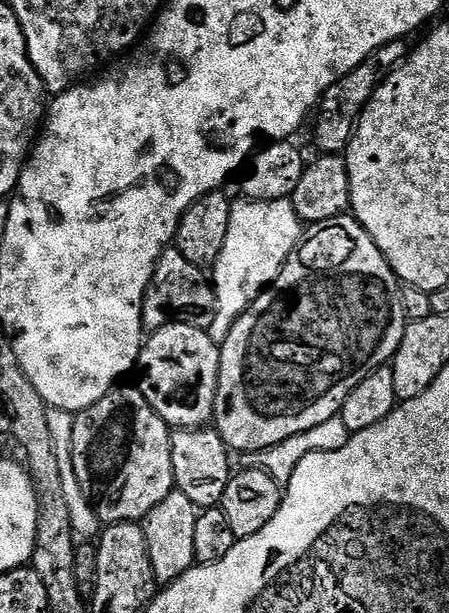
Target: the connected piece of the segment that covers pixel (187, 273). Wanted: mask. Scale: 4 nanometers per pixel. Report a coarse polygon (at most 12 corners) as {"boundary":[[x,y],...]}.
{"boundary":[[176,248],[161,253],[142,327],[208,331],[217,293]]}

